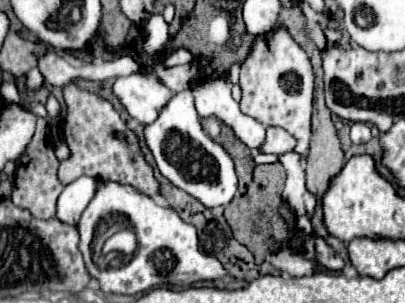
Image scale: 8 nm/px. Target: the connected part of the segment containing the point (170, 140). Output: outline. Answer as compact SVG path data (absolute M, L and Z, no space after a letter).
M191 90L175 94L161 110L155 122L143 128L145 144L151 150L159 172L177 188L185 190L205 206L225 206L237 194L237 176L231 156L213 142L201 128L193 106Z

